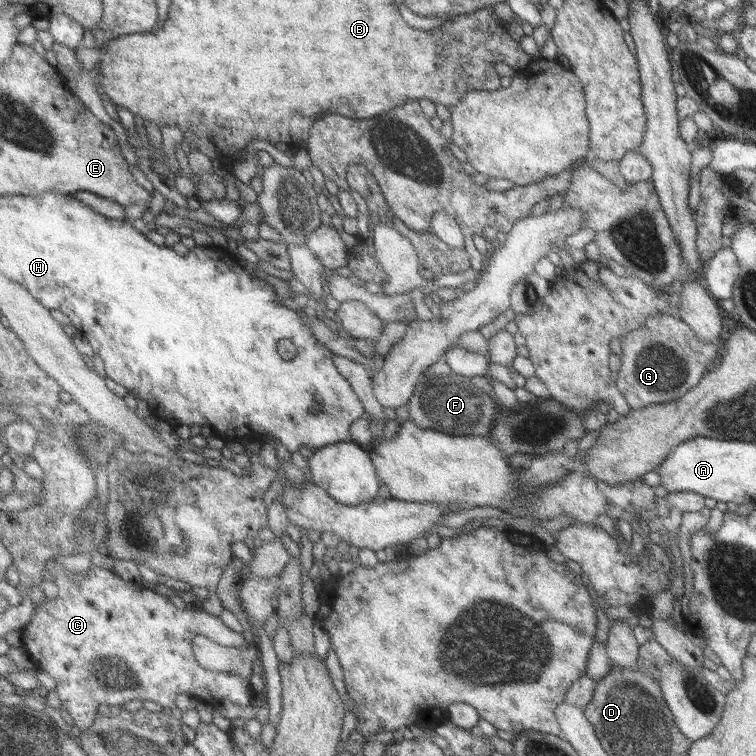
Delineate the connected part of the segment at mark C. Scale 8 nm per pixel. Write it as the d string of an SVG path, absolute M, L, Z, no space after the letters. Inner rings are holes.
M53 563L50 564L49 567L49 576L58 587L58 597L56 599L46 598L42 604L37 605L34 608L31 623L21 632L20 641L23 648L29 655L29 658L35 663L37 668L44 670L54 679L59 702L65 709L67 709L67 712L71 714L71 718L73 718L73 722L75 722L74 725L81 731L86 731L93 726L94 719L97 718L97 710L99 710L100 706L108 705L109 707L114 708L123 706L125 702L129 702L130 700L156 702L165 708L173 708L173 706L176 706L176 700L179 694L189 694L204 703L210 702L215 706L225 702L225 699L237 706L241 706L241 708L245 708L245 706L249 706L249 704L251 704L251 700L253 700L253 692L251 692L251 684L249 684L248 680L242 678L242 676L228 675L223 671L207 671L198 664L197 660L195 660L195 656L193 655L193 644L191 644L191 642L193 642L193 636L197 636L197 634L207 635L209 639L215 641L221 646L234 646L241 648L247 645L243 634L228 628L221 621L220 616L211 616L211 614L207 614L207 612L204 612L201 609L194 609L191 607L181 610L181 608L177 608L177 606L175 606L175 604L173 604L167 596L158 594L154 590L148 590L147 588L142 587L139 583L133 583L131 581L125 582L123 578L119 578L119 576L117 576L111 567L100 568L100 566L91 565L87 572L81 573L78 570L77 572L70 573ZM72 574L78 575L80 579L78 584L75 584L75 582L72 582L71 578L69 578Z

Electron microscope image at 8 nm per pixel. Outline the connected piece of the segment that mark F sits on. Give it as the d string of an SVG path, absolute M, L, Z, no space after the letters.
M450 371L447 376L417 381L407 401L407 421L429 431L442 432L447 436L484 436L489 432L491 421L497 416L495 403L481 389L473 386L471 379Z

